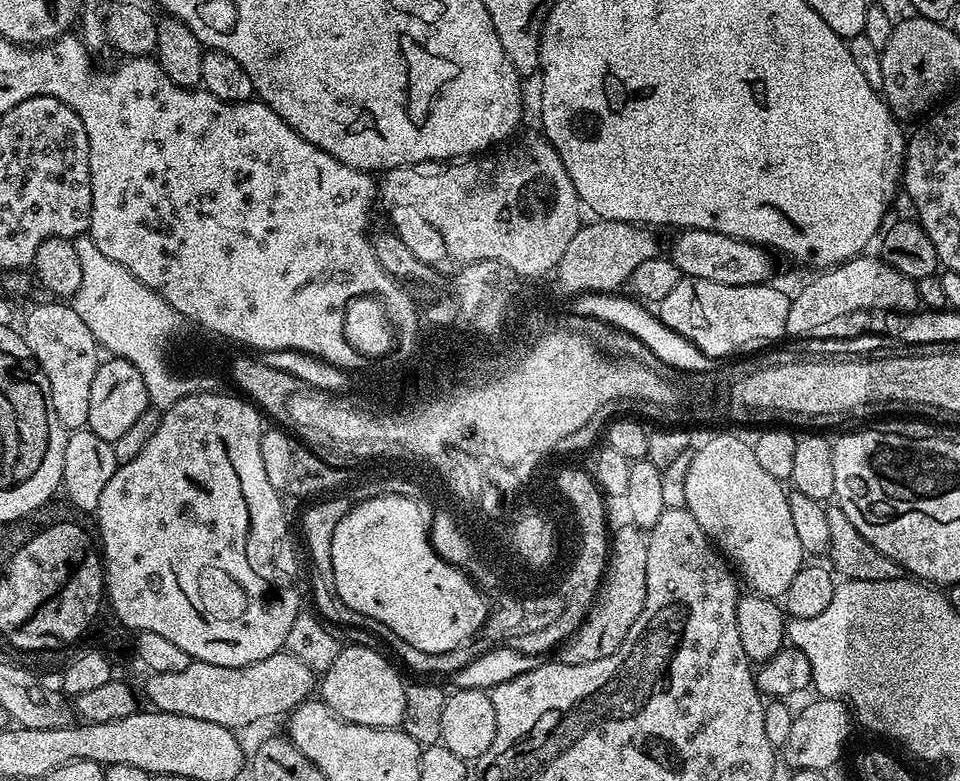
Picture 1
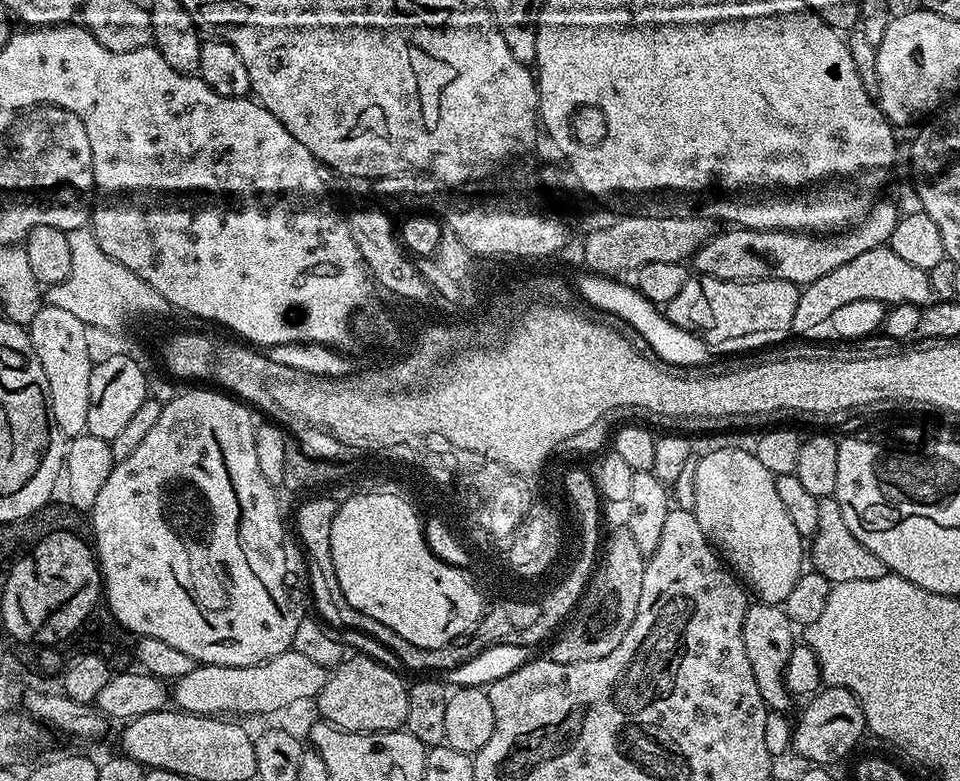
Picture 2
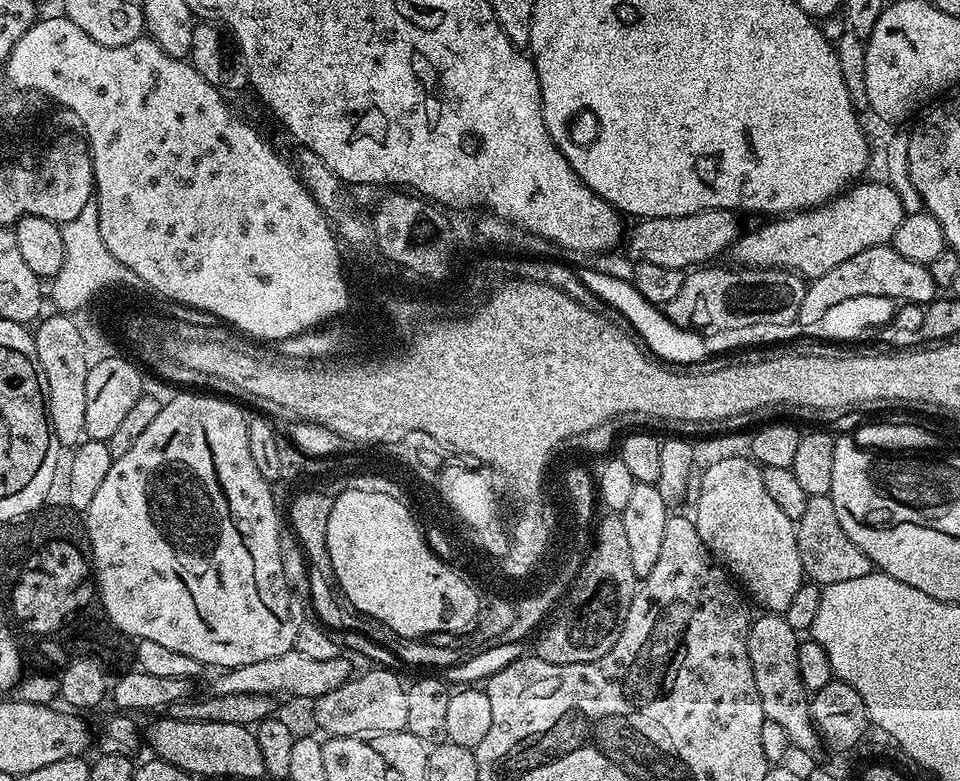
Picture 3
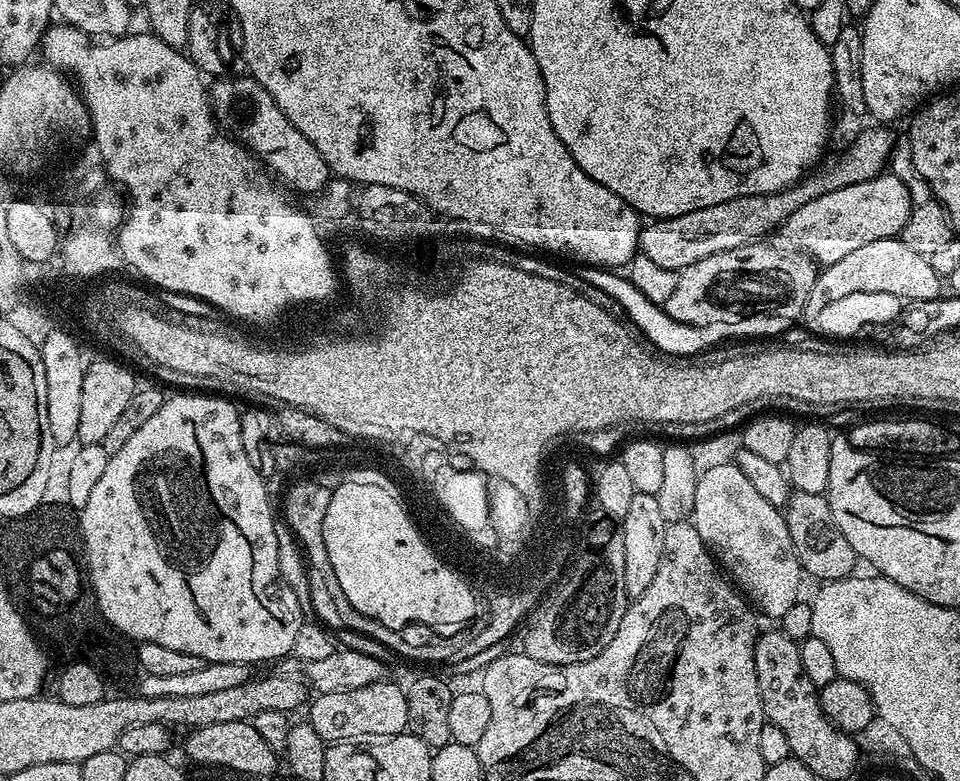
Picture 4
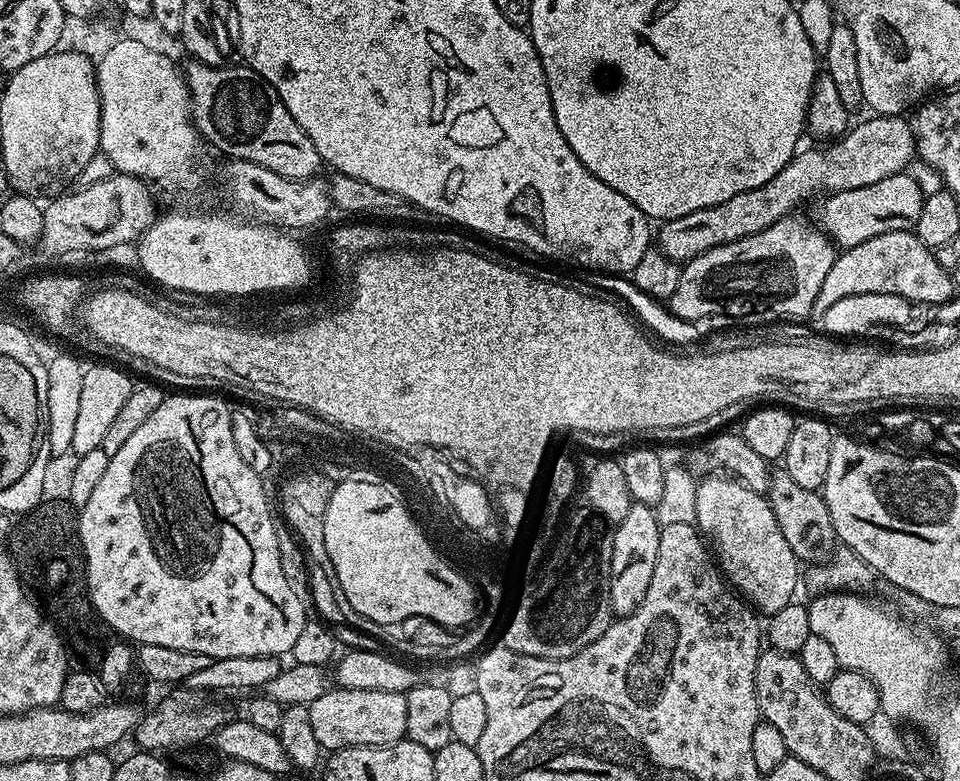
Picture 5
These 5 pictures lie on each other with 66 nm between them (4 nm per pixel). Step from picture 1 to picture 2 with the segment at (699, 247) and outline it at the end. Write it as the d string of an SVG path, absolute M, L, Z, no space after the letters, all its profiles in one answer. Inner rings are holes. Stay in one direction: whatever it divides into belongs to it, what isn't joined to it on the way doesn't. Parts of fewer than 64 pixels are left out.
M877 199L868 209L863 220L847 230L835 234L809 234L806 232L786 232L770 228L729 227L729 232L717 231L701 248L692 255L691 267L701 276L718 278L722 282L758 282L759 280L781 280L797 286L803 286L822 278L822 274L830 274L830 270L838 270L838 266L846 266L850 258L858 258L858 254L866 254L866 250L887 245L890 234L894 234L894 226L898 219L896 205L891 199Z

